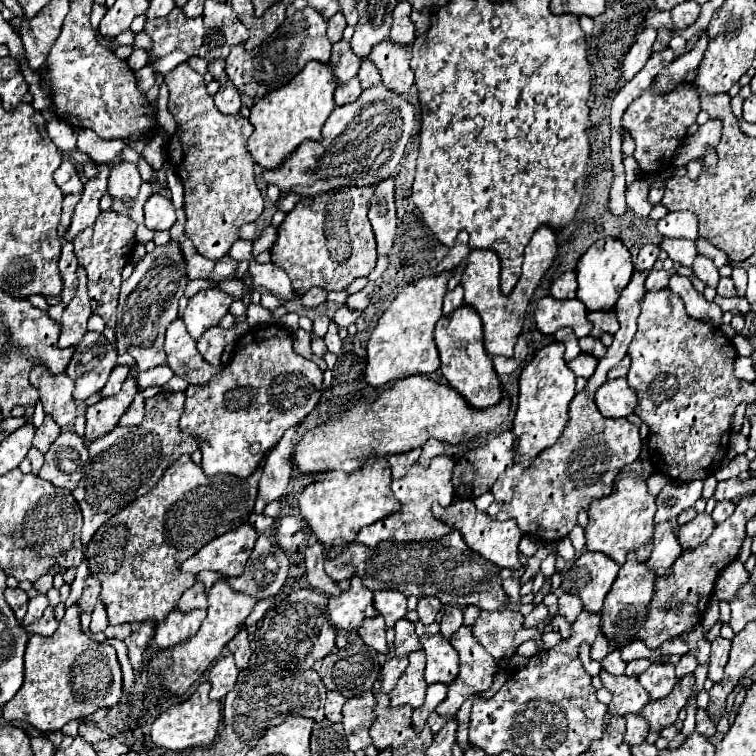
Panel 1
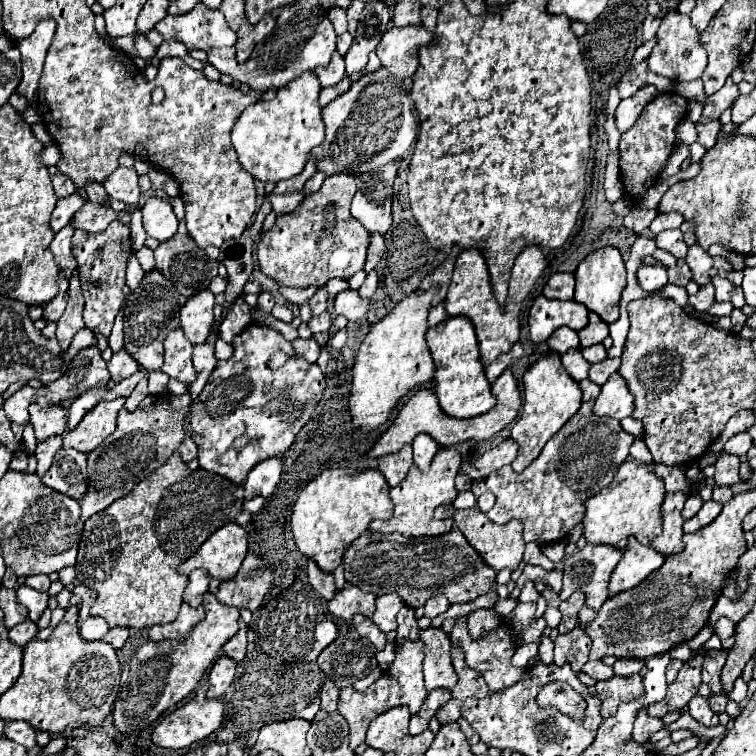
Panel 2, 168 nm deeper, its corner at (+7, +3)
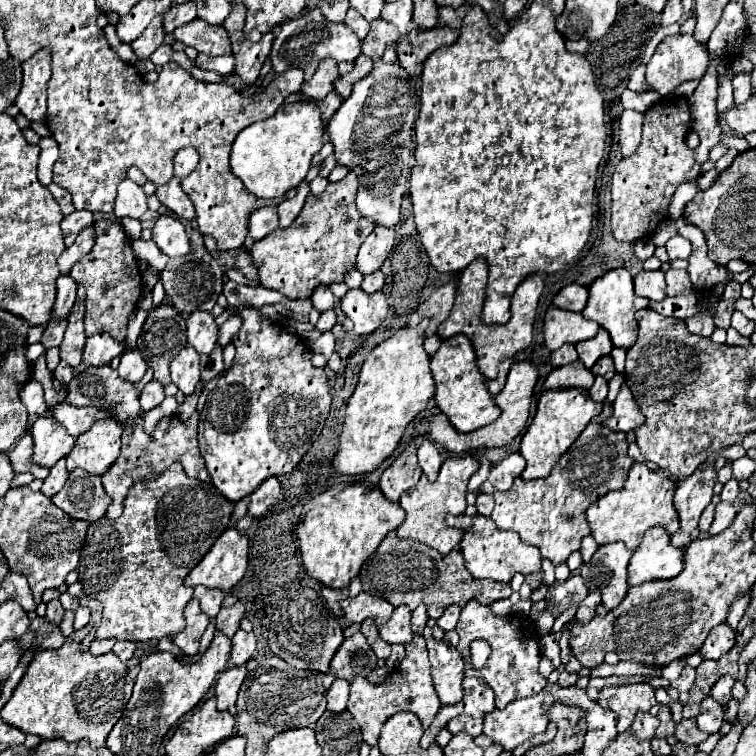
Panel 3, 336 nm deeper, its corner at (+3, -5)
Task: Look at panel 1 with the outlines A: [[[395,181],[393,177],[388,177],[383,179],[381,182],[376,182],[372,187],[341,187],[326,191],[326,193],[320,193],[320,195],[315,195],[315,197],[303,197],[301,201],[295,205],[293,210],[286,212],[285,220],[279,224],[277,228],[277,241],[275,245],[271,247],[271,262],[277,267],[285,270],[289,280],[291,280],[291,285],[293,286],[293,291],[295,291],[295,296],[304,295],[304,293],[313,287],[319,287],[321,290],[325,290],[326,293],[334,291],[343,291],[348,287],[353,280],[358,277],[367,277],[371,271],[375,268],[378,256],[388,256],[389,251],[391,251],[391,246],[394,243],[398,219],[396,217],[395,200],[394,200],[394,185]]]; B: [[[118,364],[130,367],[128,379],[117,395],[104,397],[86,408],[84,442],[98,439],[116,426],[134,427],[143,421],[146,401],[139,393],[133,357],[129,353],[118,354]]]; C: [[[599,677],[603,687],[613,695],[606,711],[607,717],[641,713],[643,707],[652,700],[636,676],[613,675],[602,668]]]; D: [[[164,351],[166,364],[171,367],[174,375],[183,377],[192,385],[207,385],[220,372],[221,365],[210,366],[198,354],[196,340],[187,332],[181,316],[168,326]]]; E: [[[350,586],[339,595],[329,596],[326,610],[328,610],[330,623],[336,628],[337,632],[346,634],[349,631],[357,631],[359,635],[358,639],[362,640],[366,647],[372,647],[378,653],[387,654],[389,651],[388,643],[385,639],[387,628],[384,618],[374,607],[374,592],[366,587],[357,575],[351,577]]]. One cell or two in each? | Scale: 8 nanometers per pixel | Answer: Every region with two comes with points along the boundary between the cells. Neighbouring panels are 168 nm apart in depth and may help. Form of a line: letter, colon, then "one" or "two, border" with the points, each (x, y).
A: two, border (373, 185), (367, 218), (372, 228), (377, 256)
B: two, border (139, 393), (118, 419), (118, 425)
C: one
D: one
E: two, border (380, 614), (368, 617), (358, 630)

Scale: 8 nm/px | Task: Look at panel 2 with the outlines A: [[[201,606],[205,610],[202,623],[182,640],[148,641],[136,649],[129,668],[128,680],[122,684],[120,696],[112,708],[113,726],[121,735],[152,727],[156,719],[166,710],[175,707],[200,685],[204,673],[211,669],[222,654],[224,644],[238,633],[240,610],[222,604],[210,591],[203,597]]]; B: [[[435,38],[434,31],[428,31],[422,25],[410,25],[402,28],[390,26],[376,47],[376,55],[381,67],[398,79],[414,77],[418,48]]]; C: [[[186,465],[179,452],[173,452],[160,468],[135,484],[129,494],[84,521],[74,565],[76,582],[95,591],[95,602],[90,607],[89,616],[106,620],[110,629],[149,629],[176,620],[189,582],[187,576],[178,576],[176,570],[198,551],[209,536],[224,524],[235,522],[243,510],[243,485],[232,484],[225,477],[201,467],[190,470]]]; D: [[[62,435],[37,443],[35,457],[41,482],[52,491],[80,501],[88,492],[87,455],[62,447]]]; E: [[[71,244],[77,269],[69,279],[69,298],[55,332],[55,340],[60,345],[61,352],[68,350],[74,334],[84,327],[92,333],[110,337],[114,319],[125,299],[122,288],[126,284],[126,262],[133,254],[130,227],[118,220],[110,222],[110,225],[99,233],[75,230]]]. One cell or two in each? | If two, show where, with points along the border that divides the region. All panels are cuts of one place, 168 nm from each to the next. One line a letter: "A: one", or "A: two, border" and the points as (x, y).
A: one
B: one
C: one
D: two, border (61, 447), (57, 450), (51, 465), (41, 477)
E: two, border (77, 269), (83, 299), (82, 319), (85, 326)

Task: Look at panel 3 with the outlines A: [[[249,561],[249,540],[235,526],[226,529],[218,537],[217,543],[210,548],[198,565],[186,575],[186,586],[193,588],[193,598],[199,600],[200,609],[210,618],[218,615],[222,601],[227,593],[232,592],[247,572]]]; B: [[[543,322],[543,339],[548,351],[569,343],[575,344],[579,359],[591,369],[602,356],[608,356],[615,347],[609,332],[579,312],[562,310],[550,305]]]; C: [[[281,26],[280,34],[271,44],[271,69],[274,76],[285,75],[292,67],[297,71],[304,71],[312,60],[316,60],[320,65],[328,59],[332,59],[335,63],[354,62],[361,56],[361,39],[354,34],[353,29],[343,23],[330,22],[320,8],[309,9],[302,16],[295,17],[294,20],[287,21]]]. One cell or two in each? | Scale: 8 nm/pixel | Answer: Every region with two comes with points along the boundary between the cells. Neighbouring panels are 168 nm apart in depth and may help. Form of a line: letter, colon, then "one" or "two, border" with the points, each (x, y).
A: two, border (193, 588), (200, 584), (217, 587), (227, 592)
B: two, border (600, 326), (592, 337), (579, 341), (575, 345)
C: one

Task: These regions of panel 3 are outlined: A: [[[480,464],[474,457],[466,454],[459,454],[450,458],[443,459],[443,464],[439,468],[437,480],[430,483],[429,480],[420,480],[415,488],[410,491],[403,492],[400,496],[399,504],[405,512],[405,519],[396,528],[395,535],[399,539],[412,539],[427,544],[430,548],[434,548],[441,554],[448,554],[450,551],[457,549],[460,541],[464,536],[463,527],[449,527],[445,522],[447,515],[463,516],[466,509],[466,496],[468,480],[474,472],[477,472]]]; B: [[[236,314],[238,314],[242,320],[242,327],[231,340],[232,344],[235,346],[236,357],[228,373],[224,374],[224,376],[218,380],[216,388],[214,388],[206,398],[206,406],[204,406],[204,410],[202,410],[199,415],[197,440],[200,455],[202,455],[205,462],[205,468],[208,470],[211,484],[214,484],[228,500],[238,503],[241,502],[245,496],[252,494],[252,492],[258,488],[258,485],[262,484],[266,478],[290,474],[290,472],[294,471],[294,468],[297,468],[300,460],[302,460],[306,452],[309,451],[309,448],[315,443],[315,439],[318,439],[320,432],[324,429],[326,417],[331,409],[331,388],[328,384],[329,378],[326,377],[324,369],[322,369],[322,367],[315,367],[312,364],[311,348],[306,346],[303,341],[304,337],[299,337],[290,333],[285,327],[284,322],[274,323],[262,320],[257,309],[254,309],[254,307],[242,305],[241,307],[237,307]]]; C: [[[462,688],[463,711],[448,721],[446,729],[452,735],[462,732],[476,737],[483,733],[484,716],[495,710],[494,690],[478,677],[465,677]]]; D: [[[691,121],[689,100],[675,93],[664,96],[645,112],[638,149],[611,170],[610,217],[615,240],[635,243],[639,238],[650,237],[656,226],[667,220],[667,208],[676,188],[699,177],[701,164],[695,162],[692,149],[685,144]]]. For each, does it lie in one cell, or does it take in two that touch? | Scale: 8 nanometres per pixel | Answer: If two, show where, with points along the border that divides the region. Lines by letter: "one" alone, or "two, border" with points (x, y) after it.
A: one
B: one
C: one
D: one

